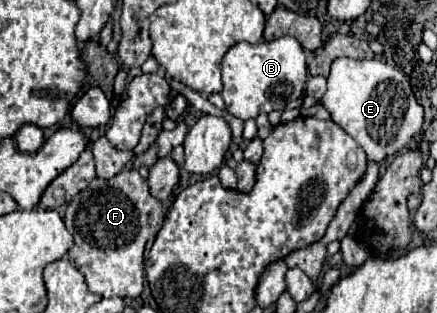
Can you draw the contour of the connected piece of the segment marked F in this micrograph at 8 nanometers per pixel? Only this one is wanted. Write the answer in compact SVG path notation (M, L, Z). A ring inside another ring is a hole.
M126 167L112 179L96 177L86 189L82 189L66 207L64 225L74 237L74 245L68 251L70 263L84 273L86 285L92 293L102 297L140 297L144 289L144 247L150 237L158 233L164 221L164 207L160 199L154 199L148 189L148 181L140 177L138 169Z

